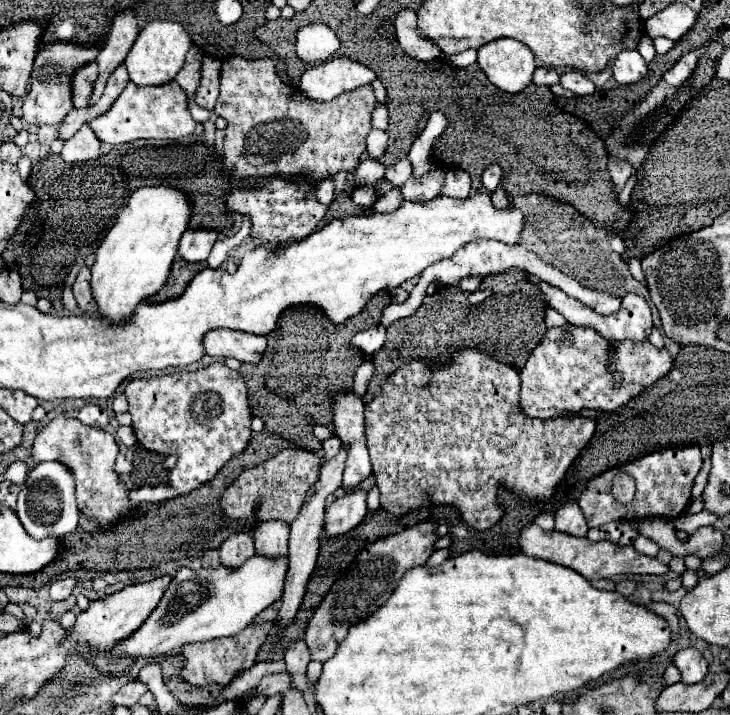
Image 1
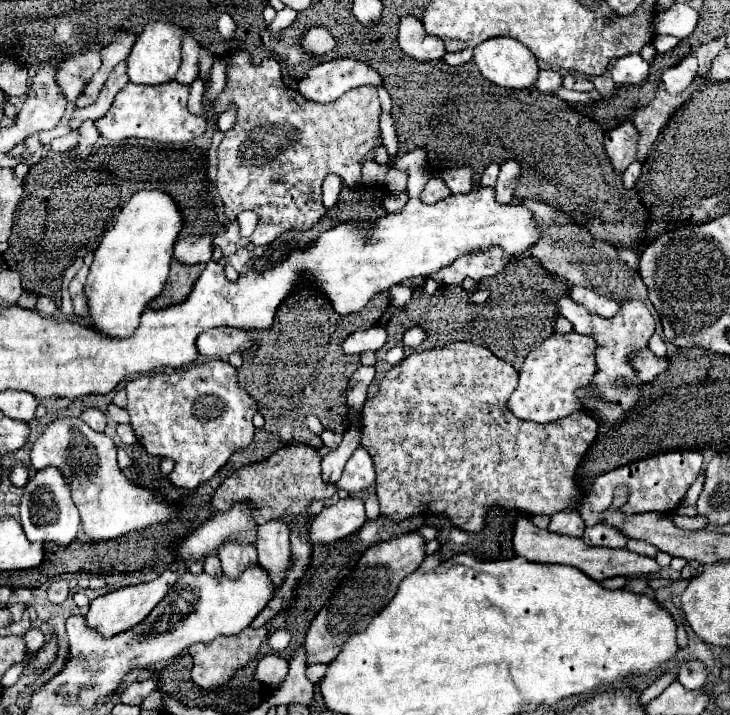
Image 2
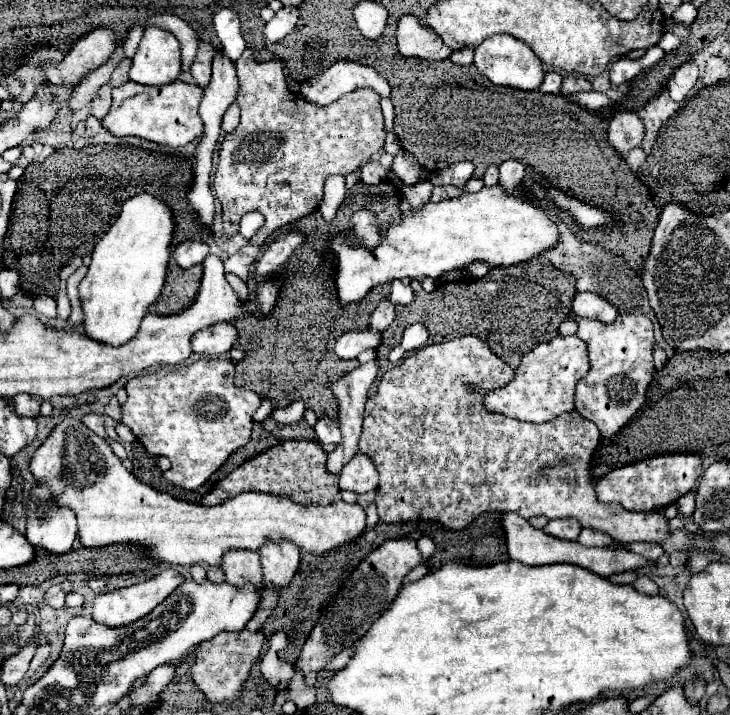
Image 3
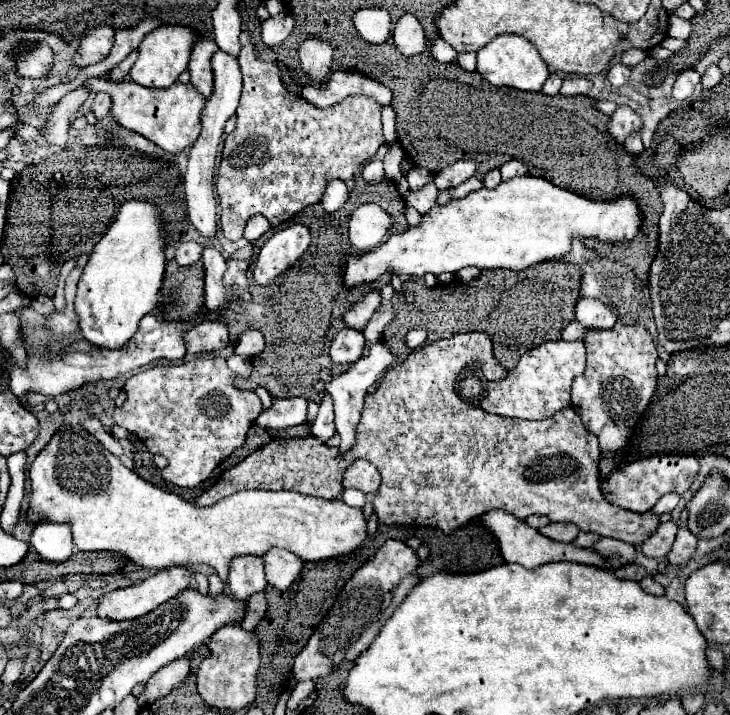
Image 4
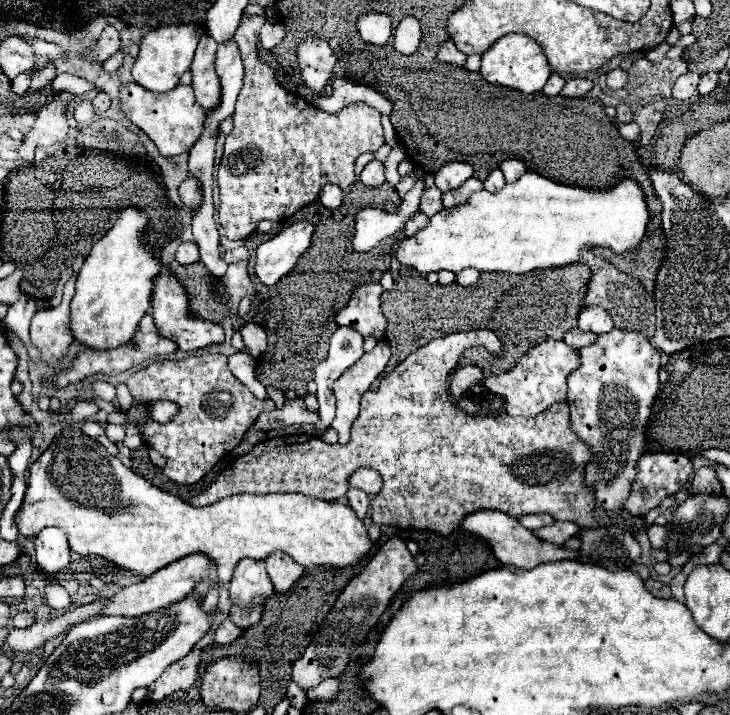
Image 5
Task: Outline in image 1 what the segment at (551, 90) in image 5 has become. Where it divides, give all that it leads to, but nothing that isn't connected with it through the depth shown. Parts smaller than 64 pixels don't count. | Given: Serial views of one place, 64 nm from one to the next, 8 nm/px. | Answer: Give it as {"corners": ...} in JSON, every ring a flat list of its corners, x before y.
{"corners":[[536,68,536,72,534,72,534,80,532,80,536,86,554,86,554,84,558,84,560,82,560,74,558,72,554,72,552,68]]}

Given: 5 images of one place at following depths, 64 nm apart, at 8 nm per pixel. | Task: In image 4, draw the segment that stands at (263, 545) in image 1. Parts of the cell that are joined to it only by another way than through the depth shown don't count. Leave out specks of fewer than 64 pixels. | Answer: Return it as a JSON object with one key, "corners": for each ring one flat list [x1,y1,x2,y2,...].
{"corners":[[272,548,262,556,266,566,266,580,270,586,278,590,286,590,302,570,302,560,288,550]]}

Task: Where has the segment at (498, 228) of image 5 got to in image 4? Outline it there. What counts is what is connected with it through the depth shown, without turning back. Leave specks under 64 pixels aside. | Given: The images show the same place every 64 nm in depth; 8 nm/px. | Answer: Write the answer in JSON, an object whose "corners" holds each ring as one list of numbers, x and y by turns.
{"corners":[[522,176,502,182,494,190,482,188,478,192,468,194,462,200,454,200,446,206,434,206,430,214,424,214,420,226,408,228,404,234,392,234,382,246,378,246,372,252,366,252,362,256,350,256,346,264,344,282,348,284,348,288,352,288,362,282,372,282,380,278,386,270,418,278,428,272,436,276,442,272,456,274,466,266,476,266,480,270,504,268,504,270,522,272,524,268,532,268,548,260,560,260,562,256,570,254,572,240,576,238,598,238,602,242,622,244,636,238,640,228,642,228,642,216,632,196,618,196,616,200,592,200,576,192,570,192,566,188,558,188,544,178]]}

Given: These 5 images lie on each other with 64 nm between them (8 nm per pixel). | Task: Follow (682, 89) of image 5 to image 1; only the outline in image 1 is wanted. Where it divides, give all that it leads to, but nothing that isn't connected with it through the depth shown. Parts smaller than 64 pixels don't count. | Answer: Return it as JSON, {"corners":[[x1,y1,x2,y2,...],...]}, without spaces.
{"corners":[[694,52,682,56,670,70,664,72,664,82,672,88,680,88,692,76,696,64,698,64,698,58,696,58]]}

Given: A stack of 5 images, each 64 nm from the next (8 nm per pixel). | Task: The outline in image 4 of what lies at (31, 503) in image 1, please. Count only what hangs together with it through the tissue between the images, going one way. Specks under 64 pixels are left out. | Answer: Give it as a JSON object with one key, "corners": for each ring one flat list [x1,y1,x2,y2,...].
{"corners":[[38,524,32,528,30,544,42,560,62,564,72,556,72,532,66,524]]}

